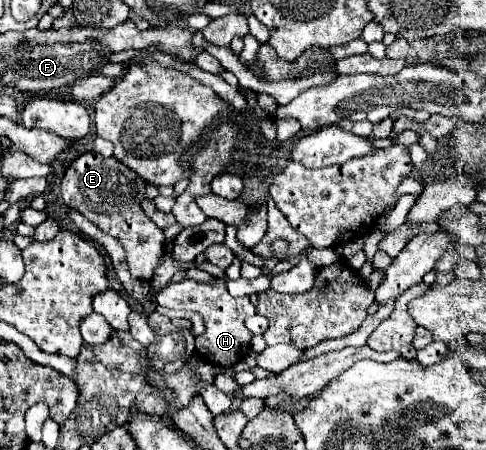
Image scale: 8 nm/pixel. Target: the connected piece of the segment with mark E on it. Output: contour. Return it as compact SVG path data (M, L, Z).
M86 152L78 156L62 178L62 198L68 208L78 210L102 232L120 240L126 250L126 262L130 274L138 280L150 282L154 270L160 266L164 248L164 232L146 216L142 202L146 198L146 182L140 174L124 166L120 160L102 158L98 152Z

